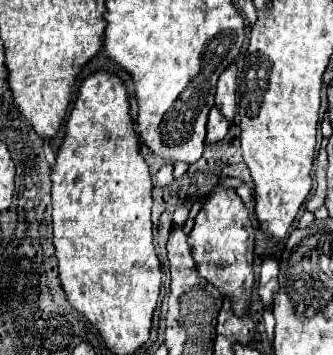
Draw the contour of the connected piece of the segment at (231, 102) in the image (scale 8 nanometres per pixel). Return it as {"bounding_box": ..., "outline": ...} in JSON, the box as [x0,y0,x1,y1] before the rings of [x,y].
{"bounding_box":[216,63,236,121],"outline":[[[230,63],[218,77],[216,107],[232,121],[236,115],[236,63]]]}

